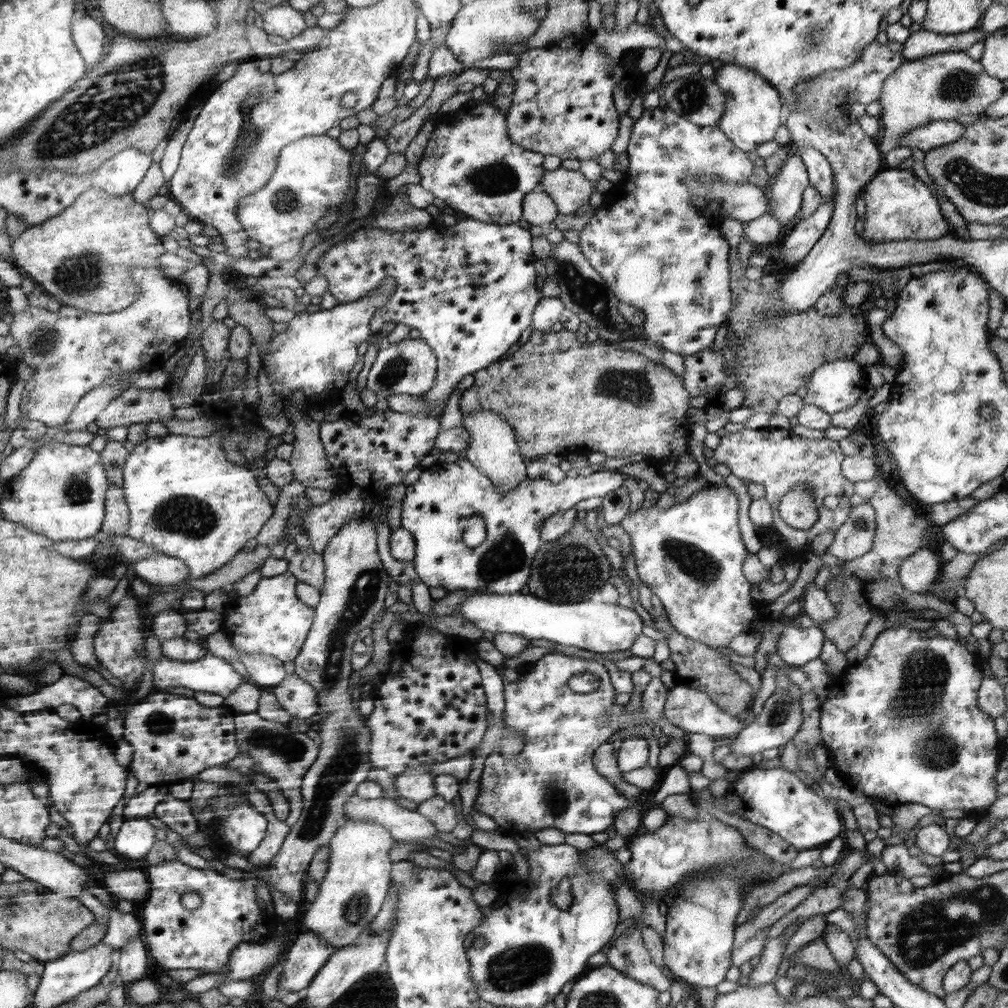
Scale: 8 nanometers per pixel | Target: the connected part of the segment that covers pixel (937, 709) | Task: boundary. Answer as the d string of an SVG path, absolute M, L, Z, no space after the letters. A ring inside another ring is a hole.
M908 626L890 627L879 633L869 654L859 664L851 665L844 677L836 684L829 686L828 697L821 704L820 721L817 730L820 732L823 744L830 749L832 767L844 776L846 785L860 790L866 797L882 798L895 806L904 804L922 804L934 810L964 810L968 815L994 803L996 787L994 776L998 772L1004 746L998 739L995 722L978 706L977 693L982 685L983 672L976 654L970 653L966 645L958 644L956 639L946 637L930 638L924 631Z

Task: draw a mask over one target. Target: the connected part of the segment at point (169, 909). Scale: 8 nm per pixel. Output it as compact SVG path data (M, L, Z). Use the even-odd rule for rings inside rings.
M178 860L143 867L149 880L149 893L142 908L142 939L152 954L152 958L164 968L184 970L194 968L210 974L221 974L222 967L229 964L232 952L242 943L260 943L270 938L270 933L276 927L276 916L264 914L256 900L256 873L240 872L242 878L232 880L224 874L218 874L215 869L198 869L188 866ZM186 892L196 892L202 897L202 905L197 909L186 909L180 903L181 896Z

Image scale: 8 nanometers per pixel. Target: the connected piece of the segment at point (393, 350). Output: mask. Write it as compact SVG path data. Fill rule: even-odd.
M421 338L401 340L380 347L377 357L367 377L366 388L380 398L389 398L393 394L409 394L422 397L435 386L438 379L437 355L425 340Z

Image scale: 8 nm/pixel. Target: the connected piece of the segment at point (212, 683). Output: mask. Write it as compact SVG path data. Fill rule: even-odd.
M206 654L206 657L192 663L182 663L161 656L158 662L153 663L151 672L153 673L152 690L155 692L168 692L172 688L183 687L194 692L208 692L226 698L236 691L240 684L246 682L244 676L238 674L232 664L228 664L226 660L217 658L212 654Z

